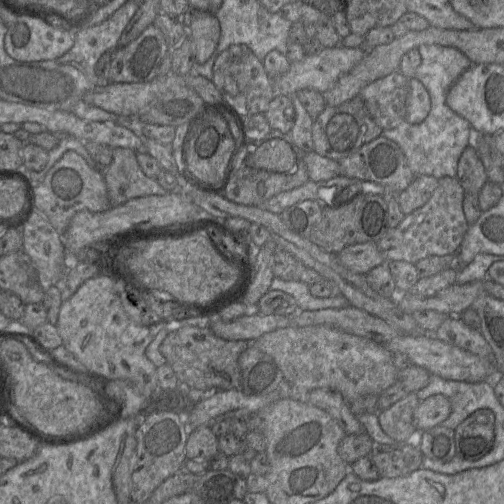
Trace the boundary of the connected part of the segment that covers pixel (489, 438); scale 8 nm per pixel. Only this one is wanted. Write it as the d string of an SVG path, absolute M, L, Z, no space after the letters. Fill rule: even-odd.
M478 409L455 429L456 455L470 461L485 456L495 437L495 415L490 409Z

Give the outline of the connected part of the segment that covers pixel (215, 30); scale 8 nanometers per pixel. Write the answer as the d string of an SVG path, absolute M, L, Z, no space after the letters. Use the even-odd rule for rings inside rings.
M199 13L188 27L188 38L194 45L197 64L204 64L216 50L220 24L212 13Z

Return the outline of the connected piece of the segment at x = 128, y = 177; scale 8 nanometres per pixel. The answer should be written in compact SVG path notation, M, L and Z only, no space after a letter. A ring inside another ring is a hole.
M128 148L113 149L112 162L102 174L110 207L138 197L168 193L157 180L143 173L137 162L136 152Z

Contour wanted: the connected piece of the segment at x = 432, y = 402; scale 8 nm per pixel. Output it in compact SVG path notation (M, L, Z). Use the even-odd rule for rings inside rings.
M436 394L421 401L413 414L413 424L419 431L426 431L441 425L451 414L450 400Z

